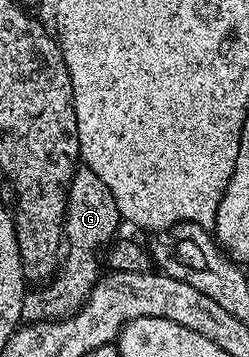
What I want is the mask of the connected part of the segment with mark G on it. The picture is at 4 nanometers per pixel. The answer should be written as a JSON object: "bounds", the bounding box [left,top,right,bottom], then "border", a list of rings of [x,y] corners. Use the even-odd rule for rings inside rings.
{"bounds":[21,166,122,321],"border":[[[84,166],[78,167],[77,173],[71,178],[67,194],[63,259],[52,279],[38,287],[41,288],[38,292],[26,291],[21,311],[22,321],[63,320],[76,314],[89,295],[89,289],[102,275],[103,260],[99,253],[113,244],[118,235],[117,227],[122,227],[122,224],[119,206],[115,206],[115,198],[111,198],[111,190],[103,186],[99,174]]]}

